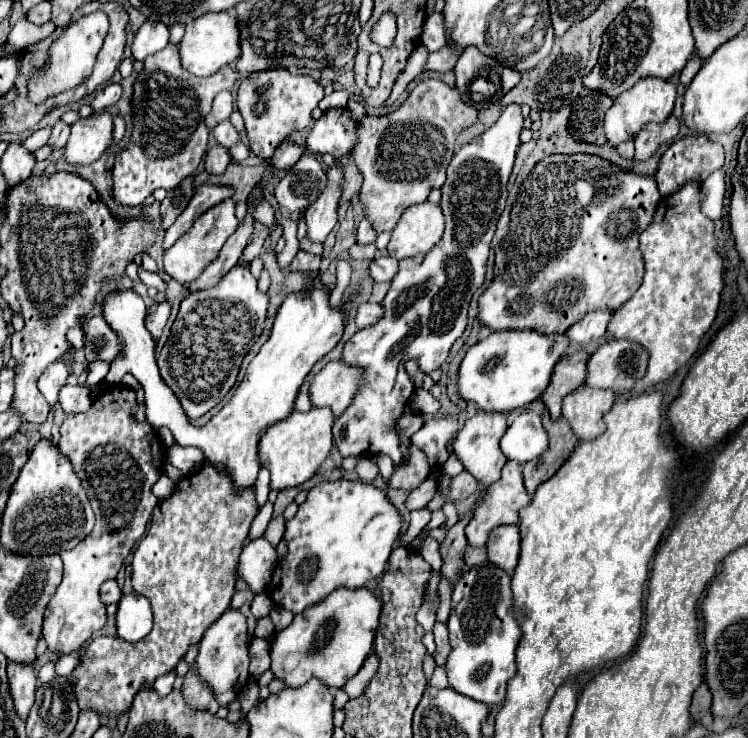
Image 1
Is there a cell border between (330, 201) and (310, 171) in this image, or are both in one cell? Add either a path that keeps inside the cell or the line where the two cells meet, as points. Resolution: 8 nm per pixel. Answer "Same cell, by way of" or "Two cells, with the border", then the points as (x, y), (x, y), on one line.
Two cells, with the border (302, 213), (303, 210), (306, 210), (321, 195), (321, 192), (323, 192), (323, 188), (327, 185), (326, 173)

